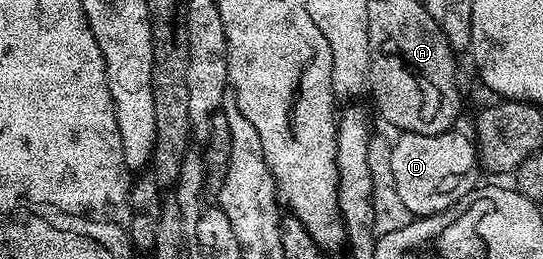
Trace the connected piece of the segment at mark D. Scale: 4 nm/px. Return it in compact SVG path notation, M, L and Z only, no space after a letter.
M448 131L437 135L400 132L391 149L391 181L399 201L416 218L445 211L476 188L477 145L470 137Z

